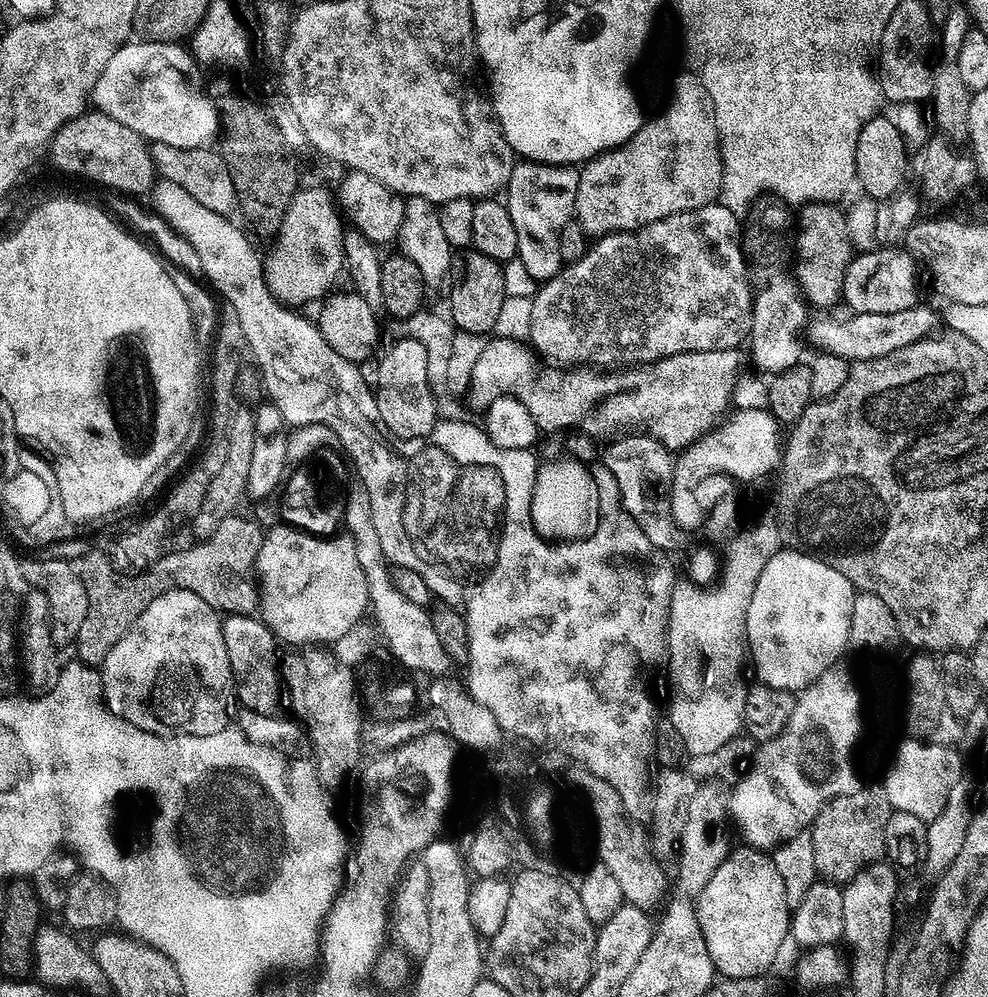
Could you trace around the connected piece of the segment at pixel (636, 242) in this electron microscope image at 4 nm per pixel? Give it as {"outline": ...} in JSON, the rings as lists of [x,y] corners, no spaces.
{"outline":[[[719,202],[689,212],[670,214],[658,222],[637,228],[634,232],[610,232],[607,236],[601,236],[582,258],[578,258],[578,262],[564,264],[554,278],[543,281],[537,288],[540,289],[532,296],[534,310],[530,314],[528,340],[541,357],[560,366],[639,366],[674,354],[740,348],[752,331],[752,286],[742,247],[742,224],[725,204]]]}

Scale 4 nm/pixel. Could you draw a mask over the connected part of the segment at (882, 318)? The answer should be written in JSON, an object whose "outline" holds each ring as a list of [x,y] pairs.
{"outline":[[[921,302],[910,310],[898,310],[898,314],[862,314],[857,312],[854,318],[835,320],[829,314],[821,320],[809,319],[806,324],[806,336],[816,347],[817,353],[836,355],[849,362],[882,358],[886,354],[894,354],[894,350],[902,350],[902,346],[910,346],[914,342],[924,340],[937,331],[938,312],[927,308],[927,303]]]}

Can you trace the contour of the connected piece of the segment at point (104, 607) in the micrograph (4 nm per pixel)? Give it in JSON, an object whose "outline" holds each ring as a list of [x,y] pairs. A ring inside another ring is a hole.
{"outline":[[[235,514],[226,518],[210,539],[193,542],[186,550],[166,554],[161,560],[154,561],[144,572],[133,576],[120,572],[103,551],[100,553],[98,550],[91,550],[80,559],[78,571],[86,586],[86,598],[98,600],[100,604],[88,604],[86,618],[82,621],[82,630],[78,630],[76,635],[75,655],[79,657],[82,654],[102,654],[104,660],[106,654],[110,654],[110,650],[114,650],[114,646],[110,646],[110,644],[115,644],[114,638],[110,638],[110,634],[126,634],[126,630],[130,630],[130,626],[134,622],[138,622],[138,614],[142,614],[142,610],[146,610],[146,606],[150,606],[150,602],[154,602],[154,598],[158,598],[158,594],[166,594],[166,590],[171,588],[190,590],[190,594],[198,594],[198,598],[202,598],[202,602],[209,603],[212,609],[223,615],[253,615],[259,609],[258,584],[254,579],[254,567],[258,550],[264,541],[265,529],[259,528],[254,521],[247,520],[242,515]],[[94,606],[102,614],[98,620],[92,620],[94,612],[90,610],[94,610]]]}

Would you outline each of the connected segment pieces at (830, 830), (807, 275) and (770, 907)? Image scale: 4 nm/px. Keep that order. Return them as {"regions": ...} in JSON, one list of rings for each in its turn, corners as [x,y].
{"regions":[[[[868,786],[861,787],[859,792],[836,796],[826,807],[820,811],[818,818],[812,824],[810,835],[814,846],[814,858],[816,859],[816,871],[821,877],[832,882],[849,882],[864,868],[875,864],[884,856],[884,839],[886,838],[886,822],[894,811],[884,797],[883,791],[876,792]]],[[[817,202],[803,205],[798,212],[798,231],[794,236],[794,281],[801,297],[813,309],[829,310],[842,300],[844,275],[854,255],[854,247],[847,236],[845,209],[836,207],[840,206]]],[[[740,846],[724,859],[722,866],[714,870],[714,878],[706,882],[702,894],[696,899],[698,926],[702,926],[702,938],[706,938],[706,950],[710,950],[713,969],[721,977],[730,980],[755,980],[776,960],[784,940],[790,936],[790,909],[786,902],[786,886],[767,851],[751,846]]]]}

